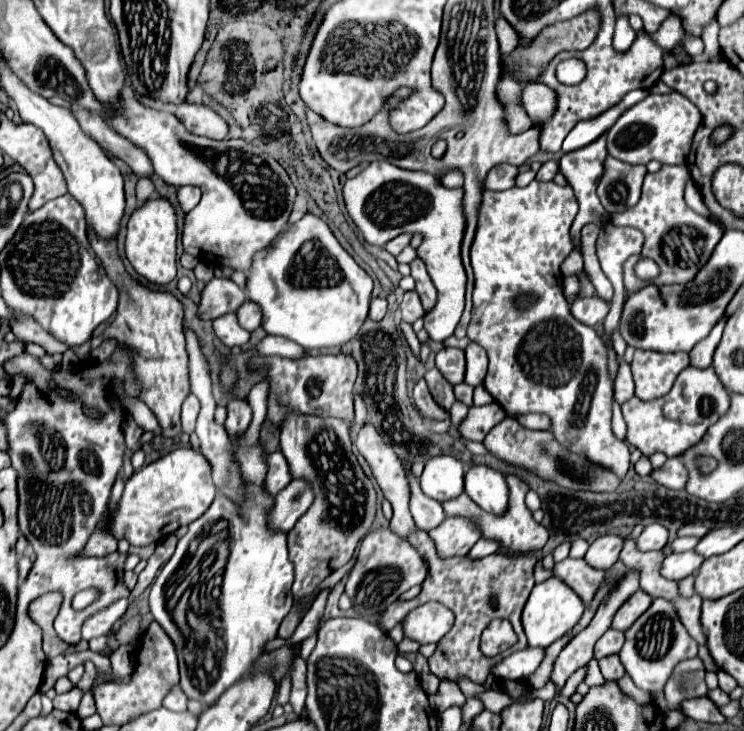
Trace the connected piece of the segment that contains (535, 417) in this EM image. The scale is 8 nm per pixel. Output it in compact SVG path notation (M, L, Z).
M522 414L522 416L516 416L516 420L524 424L524 428L534 428L534 430L546 430L550 426L548 416L544 414Z

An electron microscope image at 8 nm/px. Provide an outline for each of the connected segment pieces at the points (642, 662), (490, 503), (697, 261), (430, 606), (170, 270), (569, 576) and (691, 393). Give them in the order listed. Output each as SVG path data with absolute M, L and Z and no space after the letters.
M656 598L654 604L626 630L626 642L620 650L620 660L626 668L626 674L634 680L640 690L650 694L660 692L670 678L674 666L682 660L694 658L698 652L698 642L690 638L680 618L676 616L670 602Z
M472 464L464 476L464 490L486 512L498 516L506 512L508 486L498 470L486 464Z
M662 166L654 174L648 172L640 202L630 210L610 216L610 224L632 226L644 234L640 256L652 258L660 266L660 276L654 280L654 284L688 284L688 280L694 280L696 272L710 260L718 240L724 234L716 224L708 222L704 216L686 206L684 188L688 180L690 172L686 166Z
M426 602L404 618L404 634L420 644L438 642L454 624L454 614L438 604Z
M150 198L130 216L126 234L126 258L134 266L134 270L146 280L154 284L166 284L176 278L176 242L176 208L168 198Z
M566 558L554 566L554 574L558 574L580 598L584 604L590 604L598 588L604 584L606 572L598 568L590 568L586 560Z
M688 366L678 374L672 390L666 396L654 400L640 400L634 396L622 404L622 416L628 424L626 442L636 446L646 456L652 456L654 452L664 452L668 458L680 456L704 436L704 432L728 410L728 406L728 392L722 388L714 368L710 366L700 370Z

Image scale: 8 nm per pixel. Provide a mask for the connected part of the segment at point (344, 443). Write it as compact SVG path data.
M290 414L282 424L280 448L288 462L292 480L302 478L314 488L314 504L288 532L290 562L296 570L292 586L294 606L282 620L278 636L282 640L290 640L306 614L304 600L314 598L320 582L338 570L338 566L346 564L354 554L352 548L356 548L366 532L370 532L376 516L376 490L354 456L348 426L342 420Z

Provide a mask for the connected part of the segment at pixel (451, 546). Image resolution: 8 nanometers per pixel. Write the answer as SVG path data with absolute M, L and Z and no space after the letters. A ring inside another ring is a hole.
M446 518L440 526L428 532L438 548L438 556L466 556L480 540L478 530L464 518Z

